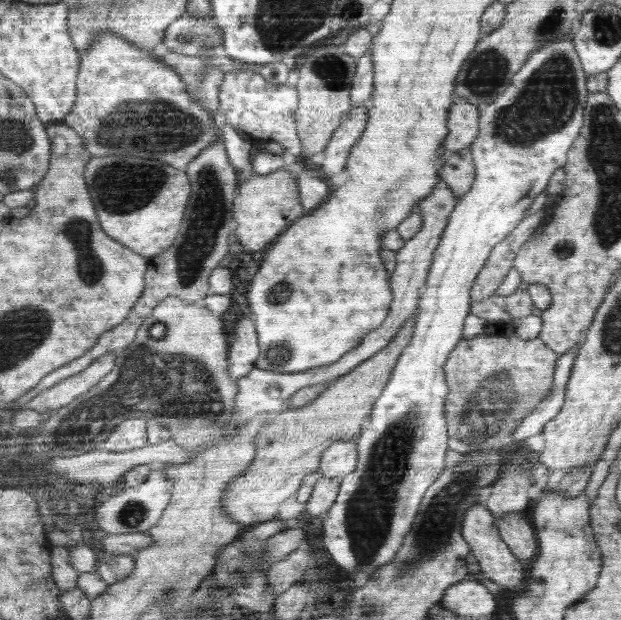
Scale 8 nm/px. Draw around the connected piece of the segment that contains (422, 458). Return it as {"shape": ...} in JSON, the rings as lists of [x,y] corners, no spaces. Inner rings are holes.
{"shape":[[[572,34],[565,35],[565,37],[559,37],[557,41],[551,40],[547,45],[541,46],[541,49],[535,49],[532,56],[529,56],[529,60],[525,61],[524,68],[521,68],[520,72],[517,72],[516,76],[512,78],[509,82],[508,88],[503,94],[499,94],[497,99],[489,104],[485,109],[480,112],[479,120],[479,134],[477,138],[470,145],[469,150],[473,159],[476,162],[476,180],[472,188],[457,200],[457,205],[453,207],[453,211],[448,219],[448,224],[439,239],[439,245],[433,251],[433,257],[431,257],[431,267],[429,267],[429,272],[427,275],[427,280],[423,286],[423,290],[420,293],[420,297],[417,303],[417,322],[416,330],[414,336],[412,337],[411,344],[404,349],[403,356],[395,365],[395,372],[392,373],[392,378],[389,380],[388,384],[385,385],[384,392],[381,393],[379,400],[372,410],[371,416],[369,416],[365,427],[361,430],[356,441],[358,443],[357,450],[357,464],[355,470],[345,475],[341,479],[341,484],[338,490],[337,498],[335,502],[331,505],[327,514],[324,515],[323,521],[323,546],[327,548],[327,552],[331,554],[331,559],[337,564],[339,568],[347,571],[347,576],[349,578],[354,578],[359,576],[361,572],[367,575],[367,580],[374,576],[374,574],[381,567],[386,566],[392,561],[396,554],[399,552],[401,546],[404,544],[405,534],[409,533],[411,526],[413,526],[413,520],[419,512],[419,504],[423,500],[423,494],[425,490],[437,480],[439,472],[443,470],[445,466],[445,450],[447,450],[447,419],[445,419],[445,398],[449,394],[449,385],[445,381],[445,364],[447,363],[447,358],[451,354],[451,350],[455,349],[457,344],[461,342],[464,338],[464,321],[467,320],[467,316],[471,310],[472,286],[476,282],[476,278],[479,276],[481,270],[485,266],[485,262],[492,254],[492,250],[504,241],[505,238],[511,234],[511,230],[516,229],[517,224],[521,223],[527,208],[535,202],[535,198],[545,190],[545,186],[549,184],[551,176],[555,176],[553,172],[557,169],[561,169],[565,165],[565,154],[569,153],[573,142],[580,133],[581,127],[583,126],[583,112],[585,107],[585,98],[587,98],[587,90],[585,90],[585,71],[581,68],[580,55],[577,54],[575,49],[575,43],[572,41]]]}

